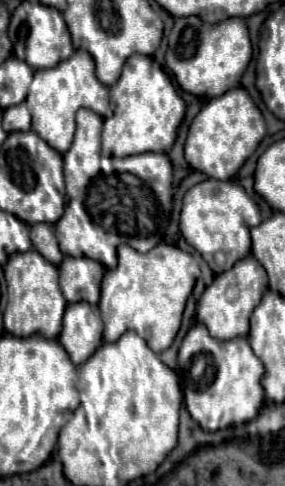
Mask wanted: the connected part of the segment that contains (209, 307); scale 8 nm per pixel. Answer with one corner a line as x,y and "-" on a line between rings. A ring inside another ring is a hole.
250,254
242,260
238,260
230,270
218,274
214,282
204,290
204,294
198,300
196,318
202,322
212,338
218,340
232,340
238,336
246,336
250,330
250,314
254,306
260,302
264,290
268,286
266,270
264,266

